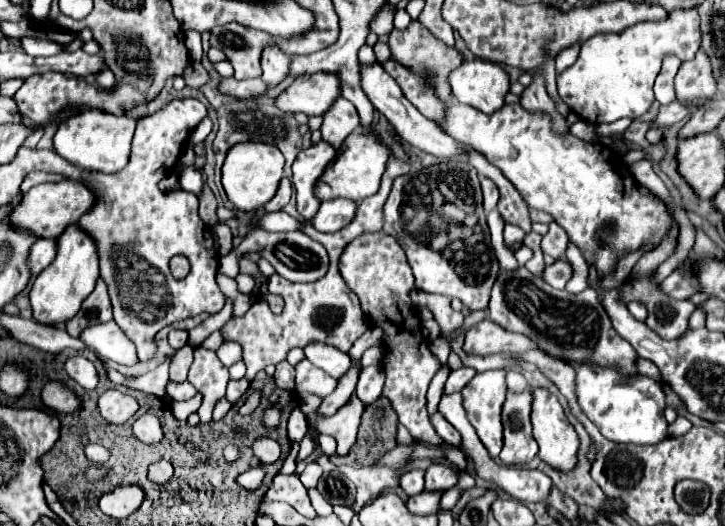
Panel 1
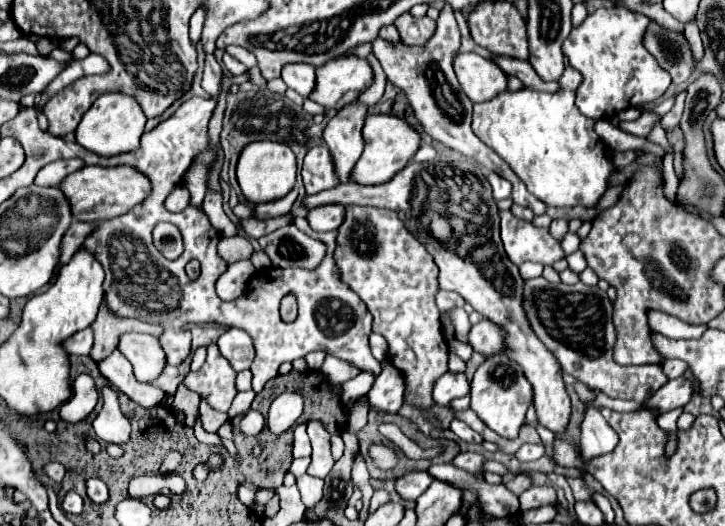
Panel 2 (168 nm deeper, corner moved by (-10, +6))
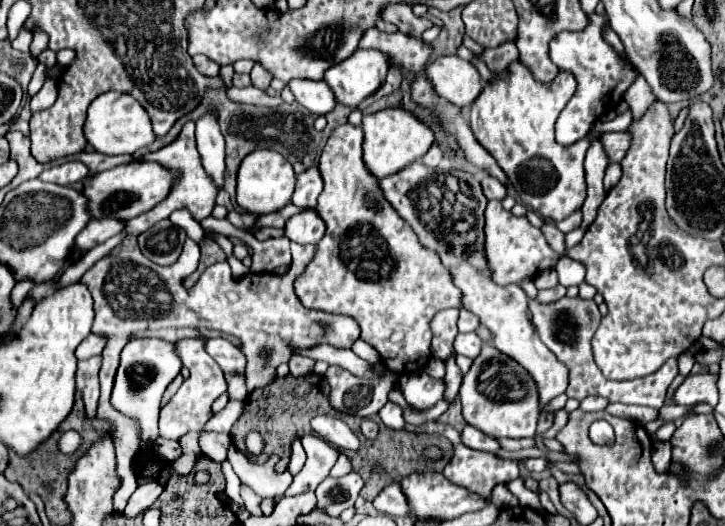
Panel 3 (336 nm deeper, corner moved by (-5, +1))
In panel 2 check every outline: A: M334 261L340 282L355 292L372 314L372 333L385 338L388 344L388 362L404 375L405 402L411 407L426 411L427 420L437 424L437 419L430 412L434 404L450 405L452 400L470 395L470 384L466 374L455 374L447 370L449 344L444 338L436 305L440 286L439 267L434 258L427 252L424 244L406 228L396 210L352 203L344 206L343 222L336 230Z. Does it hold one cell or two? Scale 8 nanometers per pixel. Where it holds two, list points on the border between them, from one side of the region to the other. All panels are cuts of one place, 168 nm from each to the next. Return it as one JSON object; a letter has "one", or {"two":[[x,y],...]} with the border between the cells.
{"A":{"two":[[448,371],[442,373],[431,386],[431,400],[434,403]]}}

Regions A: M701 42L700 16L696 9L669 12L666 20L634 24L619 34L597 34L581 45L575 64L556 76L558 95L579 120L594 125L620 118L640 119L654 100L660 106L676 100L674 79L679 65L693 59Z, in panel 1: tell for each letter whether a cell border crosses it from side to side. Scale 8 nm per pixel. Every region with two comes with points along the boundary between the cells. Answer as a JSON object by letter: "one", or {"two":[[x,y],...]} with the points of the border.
{"A":{"two":[[681,61],[673,55],[667,55],[663,59],[652,85],[653,96],[656,99]]}}

